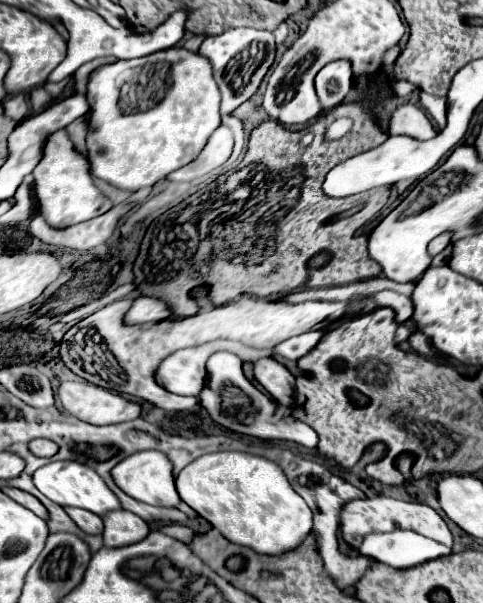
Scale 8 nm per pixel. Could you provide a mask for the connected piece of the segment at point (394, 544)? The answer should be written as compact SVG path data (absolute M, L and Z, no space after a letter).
M394 530L366 536L360 546L360 554L392 568L412 568L422 562L448 556L452 554L452 548L442 546L412 530Z

